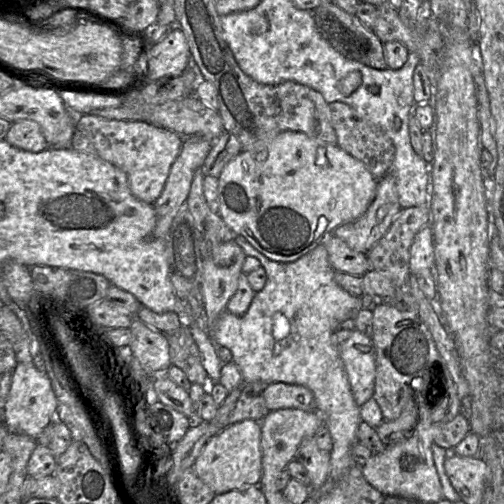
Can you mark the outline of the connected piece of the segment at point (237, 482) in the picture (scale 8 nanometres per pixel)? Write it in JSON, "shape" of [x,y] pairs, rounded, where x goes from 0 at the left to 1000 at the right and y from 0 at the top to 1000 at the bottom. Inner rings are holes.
{"shape":[[[508,833],[464,839],[423,865],[383,921],[389,942],[429,980],[512,964],[520,946],[518,845]]]}

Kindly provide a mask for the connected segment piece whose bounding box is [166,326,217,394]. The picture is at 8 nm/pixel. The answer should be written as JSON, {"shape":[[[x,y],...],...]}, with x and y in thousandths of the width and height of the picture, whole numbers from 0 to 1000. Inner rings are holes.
{"shape":[[[359,647],[345,661],[329,667],[335,679],[339,722],[357,730],[381,762],[401,764],[407,780],[417,782],[417,766],[431,758],[419,756],[405,732],[393,687],[377,653]]]}

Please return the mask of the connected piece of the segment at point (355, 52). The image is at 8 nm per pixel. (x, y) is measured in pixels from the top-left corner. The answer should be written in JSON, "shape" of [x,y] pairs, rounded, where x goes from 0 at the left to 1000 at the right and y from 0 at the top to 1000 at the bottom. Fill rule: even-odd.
{"shape":[[[657,2],[623,16],[619,32],[637,71],[675,107],[750,139],[768,135],[762,113],[762,85],[706,30],[685,24]]]}

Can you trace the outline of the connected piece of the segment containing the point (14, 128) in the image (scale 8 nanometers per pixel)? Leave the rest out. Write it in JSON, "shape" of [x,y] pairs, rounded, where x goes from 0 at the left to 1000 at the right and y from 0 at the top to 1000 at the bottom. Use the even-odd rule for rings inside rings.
{"shape":[[[63,238],[24,242],[10,278],[36,296],[67,304],[95,294],[79,250]]]}

